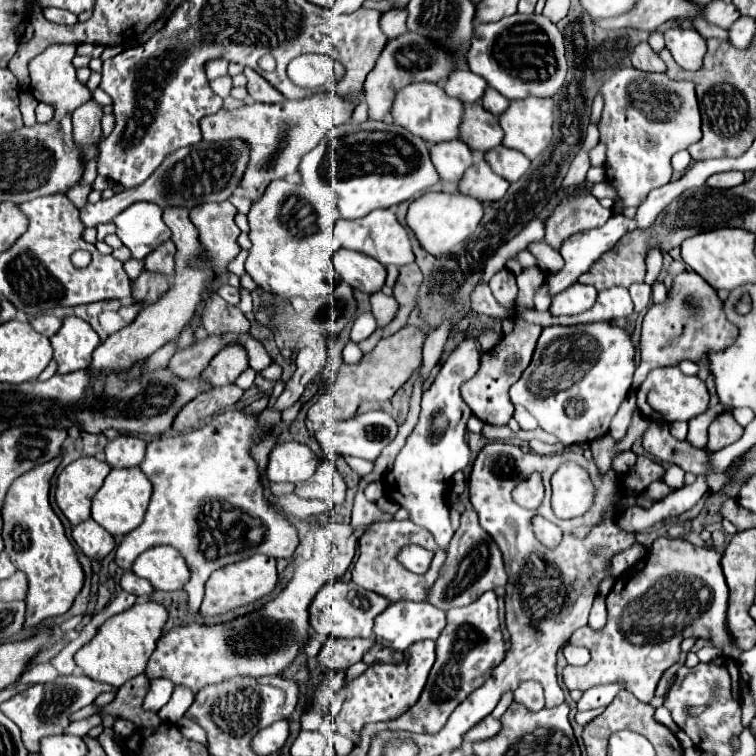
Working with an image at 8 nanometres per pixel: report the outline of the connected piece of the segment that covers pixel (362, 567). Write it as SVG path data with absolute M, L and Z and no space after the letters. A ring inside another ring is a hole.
M393 519L393 521L385 521L385 523L373 523L365 531L365 535L359 539L359 559L355 561L351 573L353 573L355 585L369 589L369 591L375 591L375 593L387 597L391 603L407 601L407 599L409 601L423 601L427 595L427 589L435 583L435 579L439 575L439 567L443 565L443 561L445 561L445 551L435 545L435 541L433 541L431 533L427 533L427 529L413 525L411 521L395 521ZM409 543L423 545L435 553L433 565L429 567L429 571L425 575L415 575L397 563L395 555L399 553L399 549L403 545L409 545Z

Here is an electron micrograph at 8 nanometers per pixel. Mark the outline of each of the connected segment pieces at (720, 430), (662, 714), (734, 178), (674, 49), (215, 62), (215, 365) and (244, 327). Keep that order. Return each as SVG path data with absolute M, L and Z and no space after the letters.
M721 413L709 427L707 449L719 451L739 439L739 423L731 413Z
M656 709L654 717L657 721L663 723L663 725L667 725L667 727L669 727L673 733L677 733L677 731L679 731L679 727L677 727L667 709Z
M727 171L727 173L715 173L707 179L709 187L737 187L745 181L743 173L739 171Z
M673 27L665 31L665 45L673 59L687 71L697 71L703 65L703 55L707 51L705 39L695 29Z
M211 59L211 61L207 61L205 63L205 73L207 73L209 81L219 77L219 75L225 75L227 73L227 61L223 61L223 59Z
M231 345L221 349L211 363L207 365L207 369L201 373L201 381L207 381L211 387L219 387L219 385L227 385L233 383L239 373L243 373L249 367L247 361L247 353L243 345Z
M213 295L203 309L203 327L209 335L227 335L247 333L251 323L237 307L225 303L219 295Z

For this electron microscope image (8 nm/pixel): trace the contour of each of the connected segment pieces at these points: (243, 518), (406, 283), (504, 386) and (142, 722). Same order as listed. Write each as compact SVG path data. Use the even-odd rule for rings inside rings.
M227 409L195 431L153 439L139 465L153 485L153 495L143 523L127 533L117 547L115 563L127 571L145 549L157 545L179 549L191 571L191 579L185 585L191 615L199 611L205 581L215 569L255 553L275 559L291 557L299 545L297 527L265 499L257 461L251 457L251 449L267 435L283 435L289 427L279 421L261 435L255 435L257 429L259 415L249 415L245 409Z
M409 263L409 265L401 267L401 275L399 275L399 279L395 283L395 289L393 289L393 297L399 303L399 313L397 313L397 317L387 327L377 329L369 339L359 343L363 353L369 353L377 345L379 339L383 339L387 335L393 335L395 331L405 327L407 317L409 317L409 313L413 311L413 307L417 303L417 293L419 293L421 283L423 283L423 273L421 273L417 263Z
M515 315L513 323L515 323L513 331L503 335L503 339L499 341L499 345L493 347L493 351L483 353L479 371L475 373L475 377L465 381L461 387L461 395L463 395L465 403L471 407L473 415L479 417L483 423L489 423L489 425L507 425L509 419L513 417L513 403L509 401L507 391L521 377L525 367L529 365L535 343L537 343L541 329L543 329L541 325L525 321L523 315Z
M139 675L127 681L121 689L117 689L115 699L103 707L103 713L113 715L117 719L127 719L137 727L155 727L161 723L159 715L153 711L141 709L141 703L147 691L149 691L149 679L145 675Z

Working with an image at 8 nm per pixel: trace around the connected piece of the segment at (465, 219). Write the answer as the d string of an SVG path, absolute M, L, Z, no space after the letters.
M425 193L409 205L407 225L417 235L419 243L425 251L435 257L447 255L457 243L465 241L479 225L483 217L483 205L467 195L451 195L451 193Z

